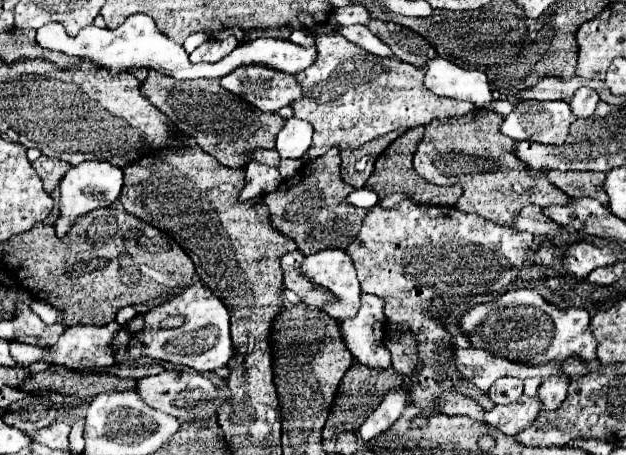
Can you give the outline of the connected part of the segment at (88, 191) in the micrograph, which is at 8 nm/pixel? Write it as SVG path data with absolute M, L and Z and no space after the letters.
M99 160L83 162L79 166L73 166L63 176L63 180L59 184L59 190L61 190L61 196L59 196L59 218L53 222L53 228L55 228L57 238L63 238L71 230L71 226L81 216L89 214L91 210L111 206L119 198L121 188L123 188L123 172L117 166L111 166L111 164L99 162Z

